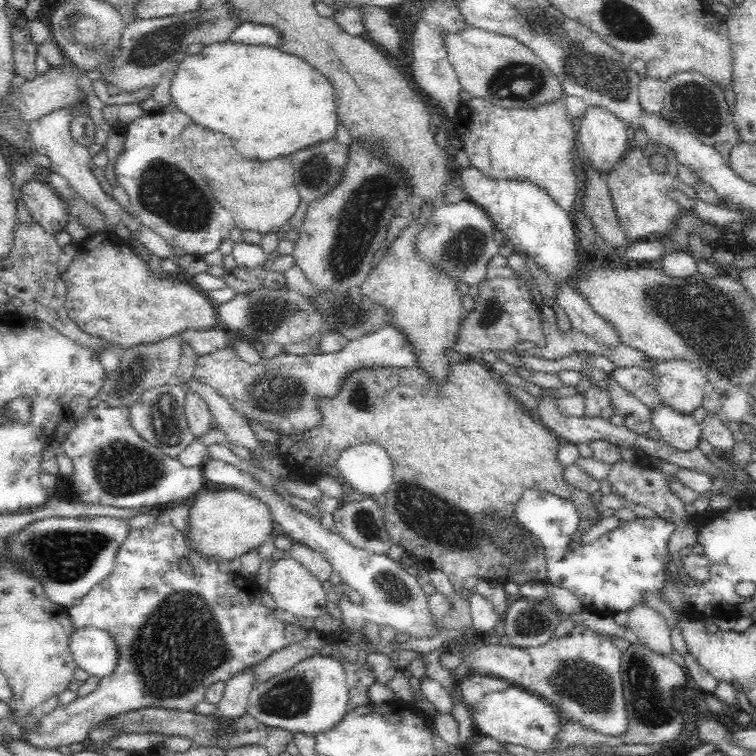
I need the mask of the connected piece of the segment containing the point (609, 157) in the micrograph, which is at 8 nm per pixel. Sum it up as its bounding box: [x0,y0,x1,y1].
[576,106,630,175]

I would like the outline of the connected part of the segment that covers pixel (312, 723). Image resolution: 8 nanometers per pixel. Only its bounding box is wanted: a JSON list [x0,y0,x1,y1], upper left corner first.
[244,654,348,734]

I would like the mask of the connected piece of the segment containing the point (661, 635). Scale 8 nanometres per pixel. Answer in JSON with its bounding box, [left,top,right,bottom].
[626,602,672,655]

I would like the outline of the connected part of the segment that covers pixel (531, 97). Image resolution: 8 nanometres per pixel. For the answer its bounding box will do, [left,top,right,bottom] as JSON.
[443,26,565,108]

